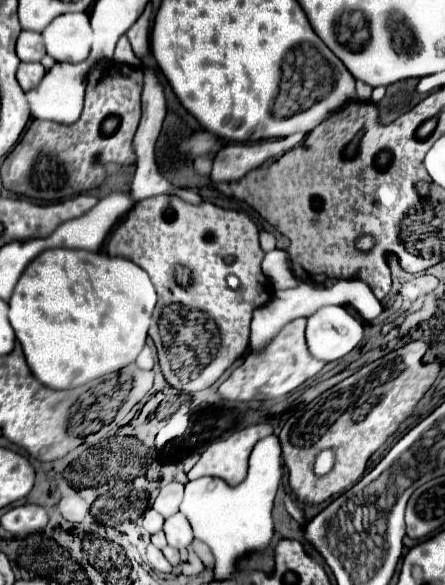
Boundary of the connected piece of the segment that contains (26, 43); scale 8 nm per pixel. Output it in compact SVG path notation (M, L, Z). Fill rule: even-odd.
M21 32L17 40L17 56L21 62L39 62L45 56L43 38L39 32Z

